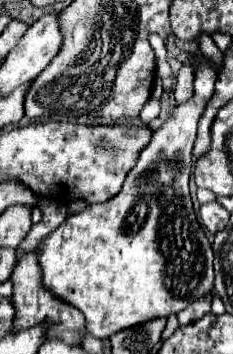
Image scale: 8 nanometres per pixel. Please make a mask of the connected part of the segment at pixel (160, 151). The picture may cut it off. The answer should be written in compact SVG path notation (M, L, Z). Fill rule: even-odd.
M207 62L199 64L195 70L193 100L177 106L171 118L153 132L149 146L127 174L121 192L107 202L91 204L83 212L69 216L69 222L63 222L41 242L39 264L43 268L43 284L85 314L87 332L95 338L109 338L115 332L147 320L169 318L187 308L187 304L213 292L213 250L193 212L189 176L193 170L191 148L197 136L197 120L203 114L205 102L211 98L215 80L215 68Z

